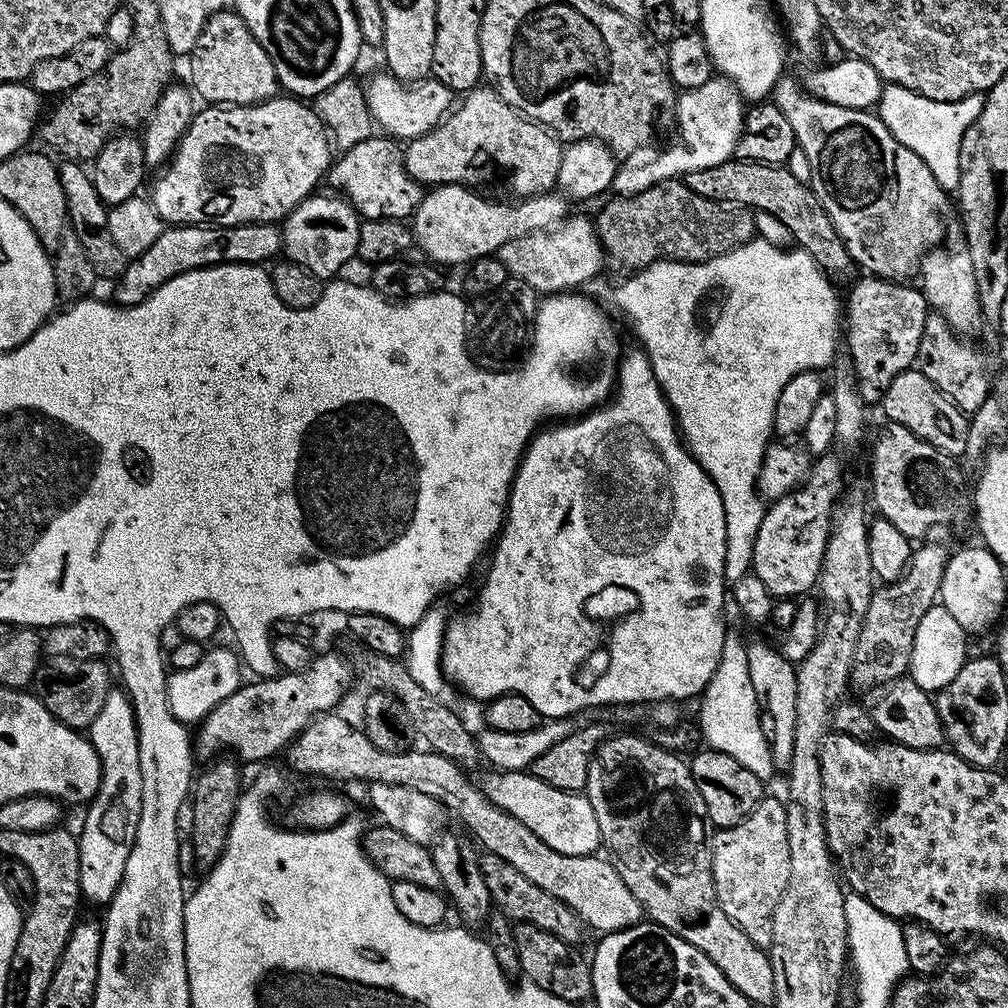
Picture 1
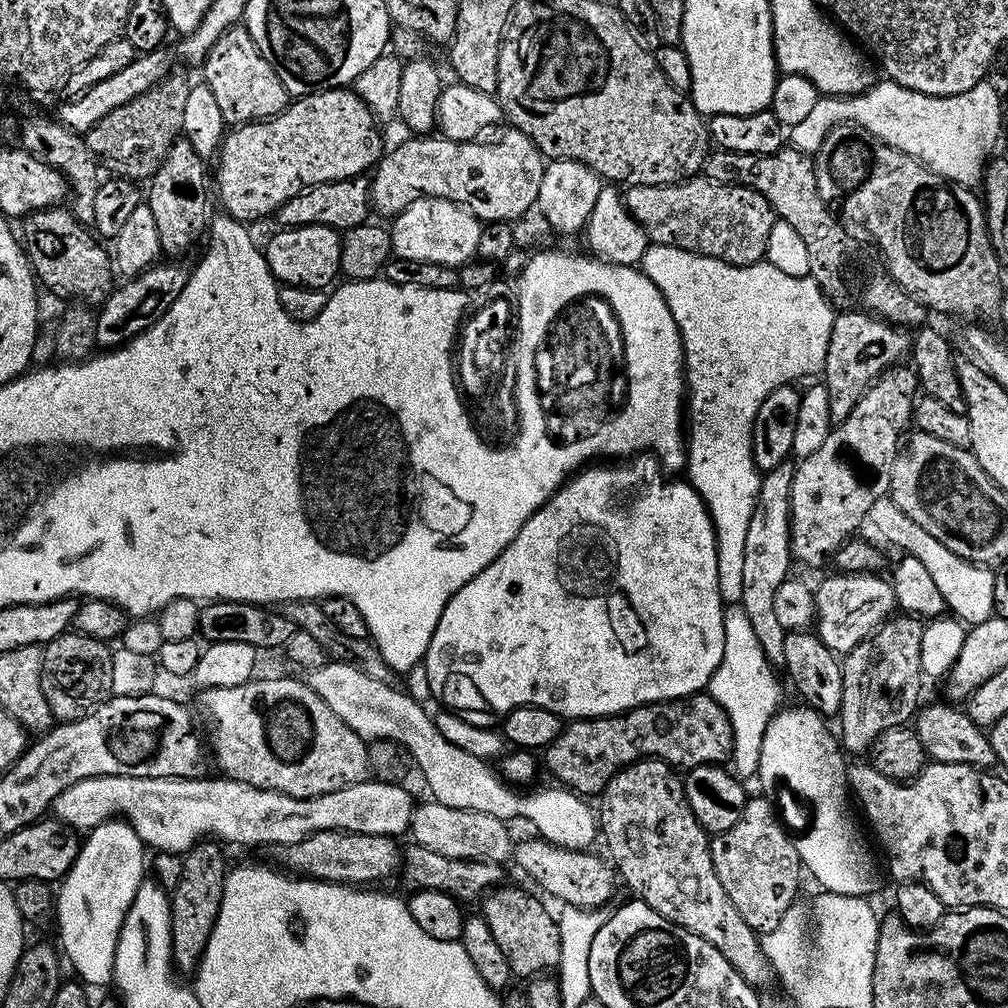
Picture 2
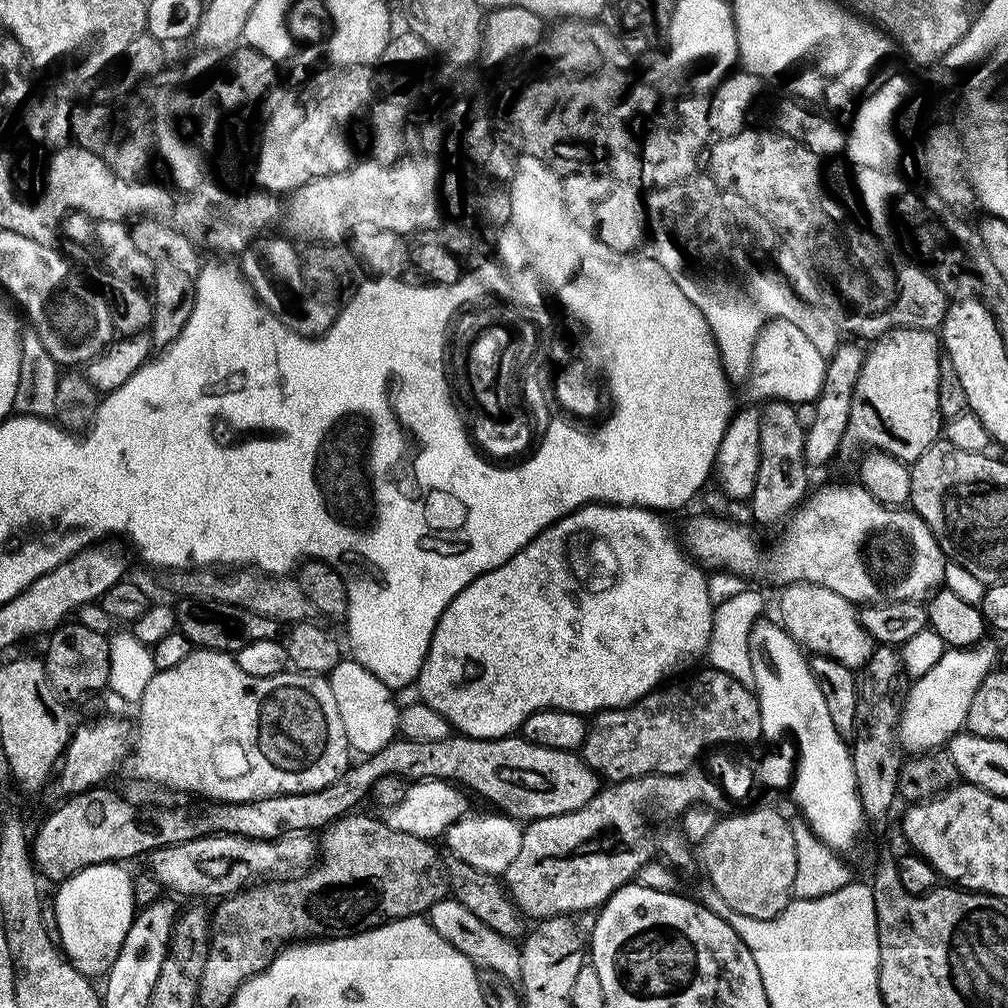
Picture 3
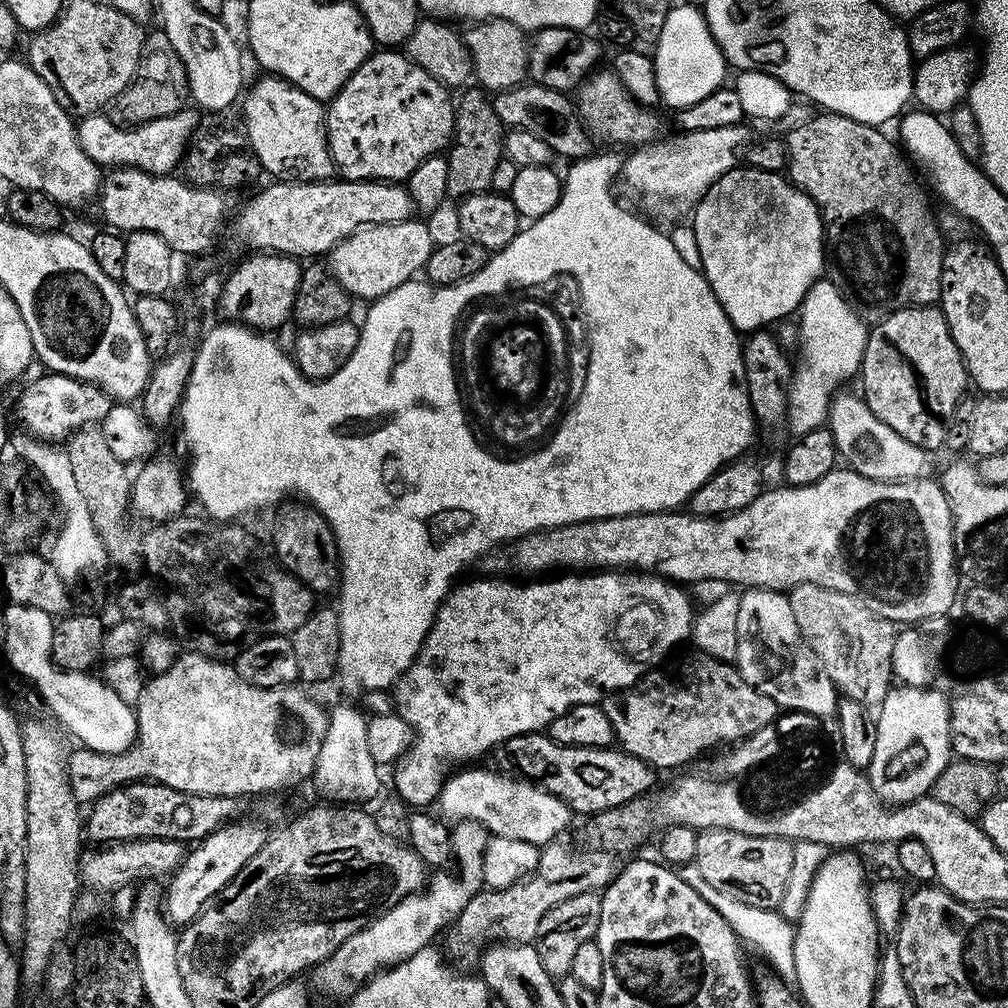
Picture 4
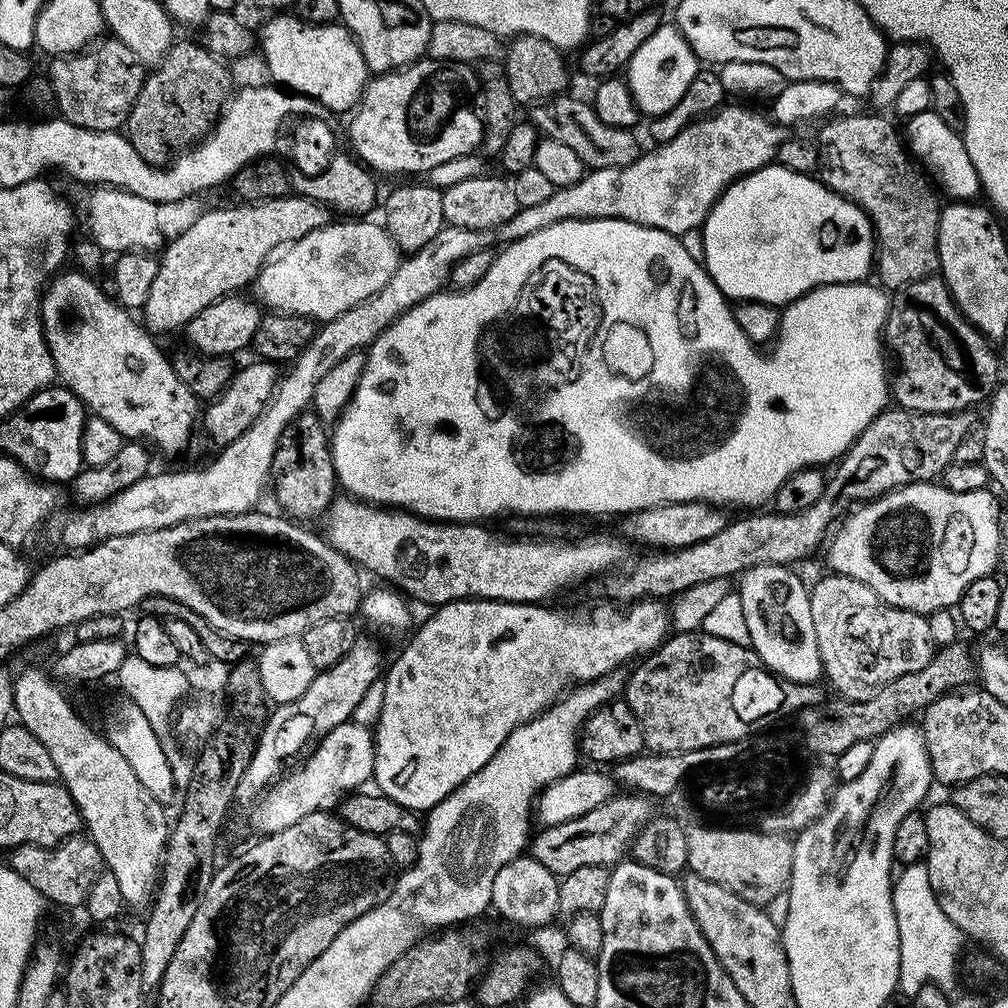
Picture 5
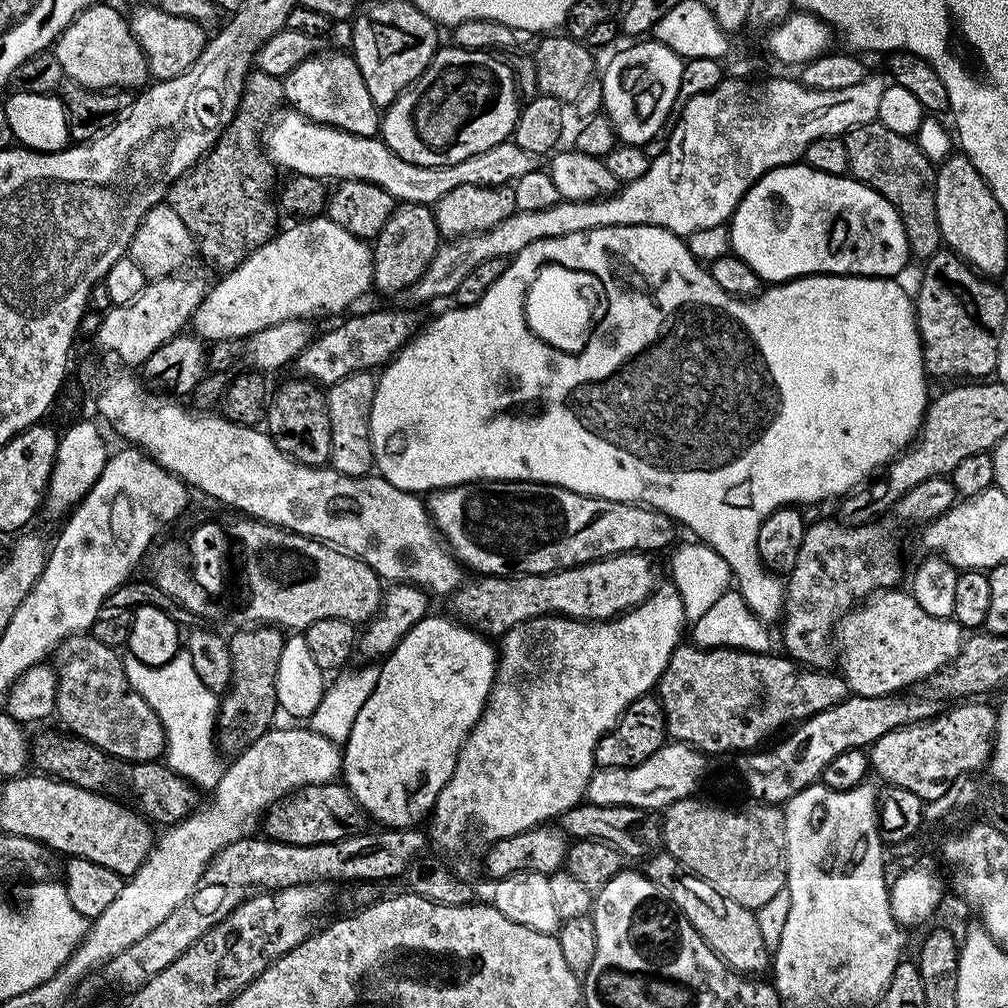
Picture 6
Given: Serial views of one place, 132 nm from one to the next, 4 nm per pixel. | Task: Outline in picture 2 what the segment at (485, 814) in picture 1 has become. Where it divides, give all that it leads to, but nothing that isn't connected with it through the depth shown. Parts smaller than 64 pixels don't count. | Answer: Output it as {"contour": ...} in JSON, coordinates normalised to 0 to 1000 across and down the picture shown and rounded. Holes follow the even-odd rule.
{"contour":[[[278,671],[275,675],[251,673],[240,681],[204,683],[197,688],[199,700],[210,713],[208,742],[214,745],[214,758],[225,773],[292,792],[318,790],[366,773],[365,738],[347,720],[343,720],[301,674],[289,675],[286,671]],[[539,831],[531,832],[520,833],[517,837],[515,834],[511,838],[510,854],[512,853],[513,859],[537,881],[535,884],[545,885],[552,893],[561,893],[559,896],[564,901],[598,902],[599,896],[606,891],[607,884],[610,883],[611,877],[613,878],[604,854],[586,849],[587,845],[583,843],[557,841]]]}

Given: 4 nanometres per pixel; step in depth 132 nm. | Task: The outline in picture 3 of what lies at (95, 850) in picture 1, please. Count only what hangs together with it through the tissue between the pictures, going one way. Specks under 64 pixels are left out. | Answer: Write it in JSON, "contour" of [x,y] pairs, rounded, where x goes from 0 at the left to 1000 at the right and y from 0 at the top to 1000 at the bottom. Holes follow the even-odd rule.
{"contour":[[[118,856],[89,859],[77,867],[73,867],[68,873],[59,874],[57,881],[60,882],[54,889],[58,924],[61,927],[59,939],[68,954],[81,967],[88,970],[102,969],[106,965],[107,959],[113,954],[113,950],[117,950],[117,942],[129,923],[131,910],[137,904],[131,886],[131,869],[123,861],[126,860],[120,859]]]}

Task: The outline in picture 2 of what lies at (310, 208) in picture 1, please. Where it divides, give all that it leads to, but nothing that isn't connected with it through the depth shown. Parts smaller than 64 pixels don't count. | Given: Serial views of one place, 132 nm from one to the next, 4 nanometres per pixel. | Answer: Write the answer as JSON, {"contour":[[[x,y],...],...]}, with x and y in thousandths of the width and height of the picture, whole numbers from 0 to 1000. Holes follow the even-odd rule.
{"contour":[[[300,224],[274,228],[261,243],[260,249],[270,269],[270,275],[279,283],[299,282],[305,286],[324,287],[332,274],[338,273],[338,231],[327,224]]]}

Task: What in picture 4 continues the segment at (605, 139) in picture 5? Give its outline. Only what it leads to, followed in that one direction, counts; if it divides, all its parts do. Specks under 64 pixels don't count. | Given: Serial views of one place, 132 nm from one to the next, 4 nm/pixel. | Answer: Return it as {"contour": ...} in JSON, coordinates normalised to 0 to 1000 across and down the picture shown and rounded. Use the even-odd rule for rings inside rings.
{"contour":[[[521,81],[510,87],[493,90],[487,102],[497,122],[505,128],[517,127],[530,133],[530,137],[542,141],[542,145],[546,145],[553,156],[578,157],[588,150],[587,139],[578,127],[580,124],[573,114],[572,104],[568,100],[566,103],[563,97],[553,87]]]}

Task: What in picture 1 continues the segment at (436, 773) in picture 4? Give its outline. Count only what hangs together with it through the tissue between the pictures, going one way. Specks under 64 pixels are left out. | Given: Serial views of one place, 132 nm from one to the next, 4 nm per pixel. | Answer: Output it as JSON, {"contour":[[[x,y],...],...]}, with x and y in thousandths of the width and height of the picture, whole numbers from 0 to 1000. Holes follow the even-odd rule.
{"contour":[[[632,347],[618,354],[613,361],[613,376],[609,382],[609,392],[605,399],[600,399],[594,405],[588,405],[586,409],[576,412],[574,415],[564,416],[563,419],[556,419],[553,425],[541,424],[533,428],[528,434],[517,457],[516,463],[512,465],[512,473],[508,476],[508,486],[504,489],[504,502],[502,505],[502,515],[498,521],[498,527],[491,537],[490,545],[492,549],[488,552],[488,561],[484,563],[484,572],[480,575],[480,580],[476,583],[476,588],[472,591],[472,600],[465,607],[460,607],[457,611],[449,610],[444,616],[444,623],[440,627],[440,640],[438,641],[438,653],[437,660],[440,666],[441,676],[445,680],[453,679],[464,690],[469,690],[472,694],[483,696],[501,690],[509,687],[518,692],[522,692],[528,697],[540,712],[567,712],[578,702],[595,702],[598,698],[606,700],[632,700],[640,696],[650,696],[652,694],[665,694],[668,696],[680,696],[688,690],[693,691],[698,683],[704,677],[708,665],[712,661],[712,653],[716,653],[716,641],[718,640],[718,559],[720,558],[720,506],[716,506],[716,490],[712,490],[712,482],[692,462],[692,458],[683,449],[679,442],[678,436],[671,424],[671,412],[663,401],[663,396],[659,393],[659,388],[651,378],[651,372],[647,366],[647,361],[643,358],[642,352],[638,348]]]}

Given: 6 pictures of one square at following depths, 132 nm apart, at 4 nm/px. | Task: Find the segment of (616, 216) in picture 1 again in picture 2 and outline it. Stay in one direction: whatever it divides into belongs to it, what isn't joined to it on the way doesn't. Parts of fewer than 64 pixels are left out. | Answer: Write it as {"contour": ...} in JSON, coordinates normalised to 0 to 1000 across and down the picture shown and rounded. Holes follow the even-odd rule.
{"contour":[[[691,173],[673,183],[629,183],[617,195],[624,213],[635,222],[646,241],[669,244],[733,266],[753,262],[763,253],[764,228],[768,228],[768,220],[772,217],[770,209],[752,188],[738,183],[712,183]]]}

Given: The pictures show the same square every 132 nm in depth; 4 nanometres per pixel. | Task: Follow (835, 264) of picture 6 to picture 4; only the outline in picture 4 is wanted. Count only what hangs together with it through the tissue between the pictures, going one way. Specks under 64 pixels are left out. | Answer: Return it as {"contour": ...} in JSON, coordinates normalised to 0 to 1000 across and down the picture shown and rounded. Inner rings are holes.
{"contour":[[[731,165],[708,180],[701,190],[689,199],[690,211],[685,219],[694,249],[693,265],[706,285],[710,299],[721,312],[722,318],[734,331],[745,331],[757,326],[765,317],[774,317],[797,303],[798,295],[803,293],[812,277],[812,271],[808,263],[794,262],[794,258],[801,256],[802,245],[810,229],[813,231],[815,226],[815,215],[810,201],[799,190],[779,178],[773,170],[745,166]]]}

